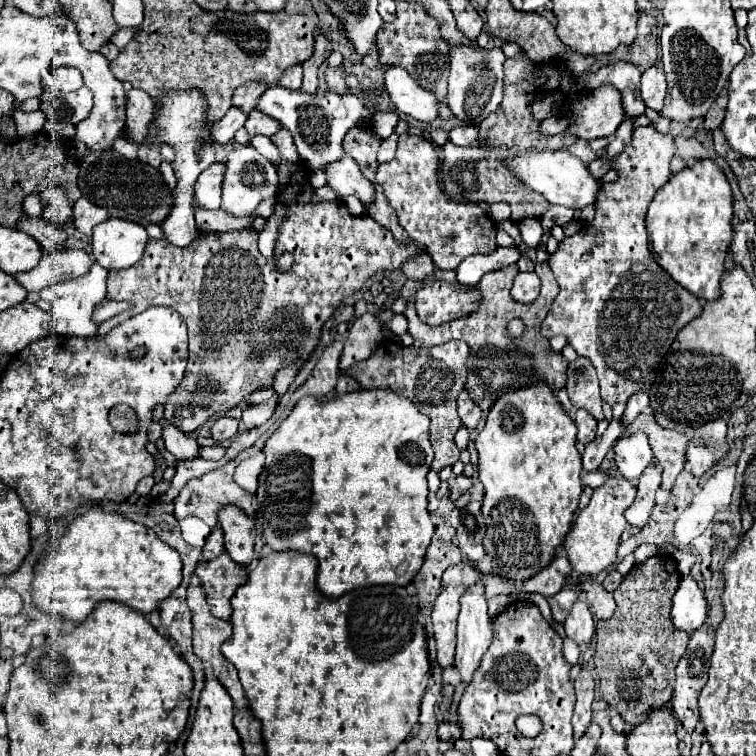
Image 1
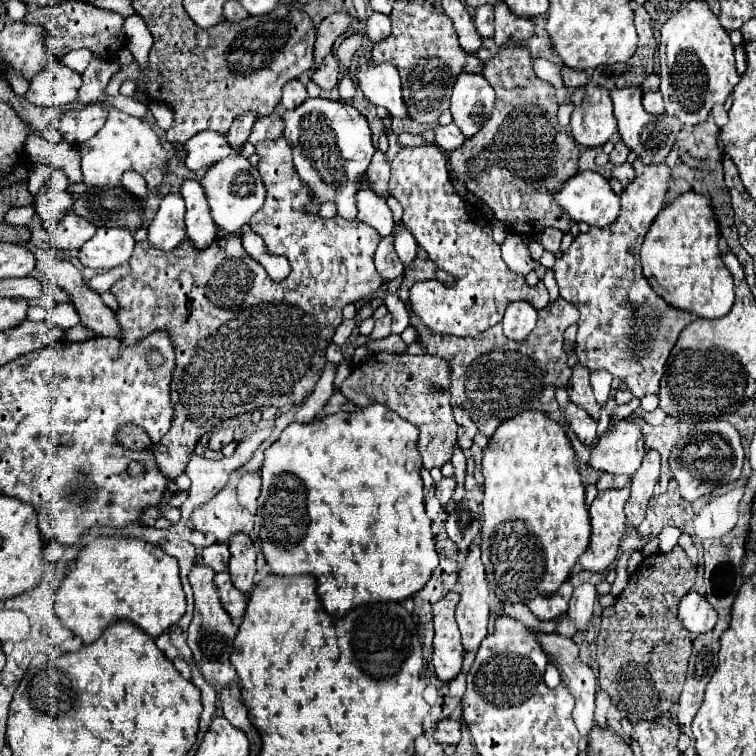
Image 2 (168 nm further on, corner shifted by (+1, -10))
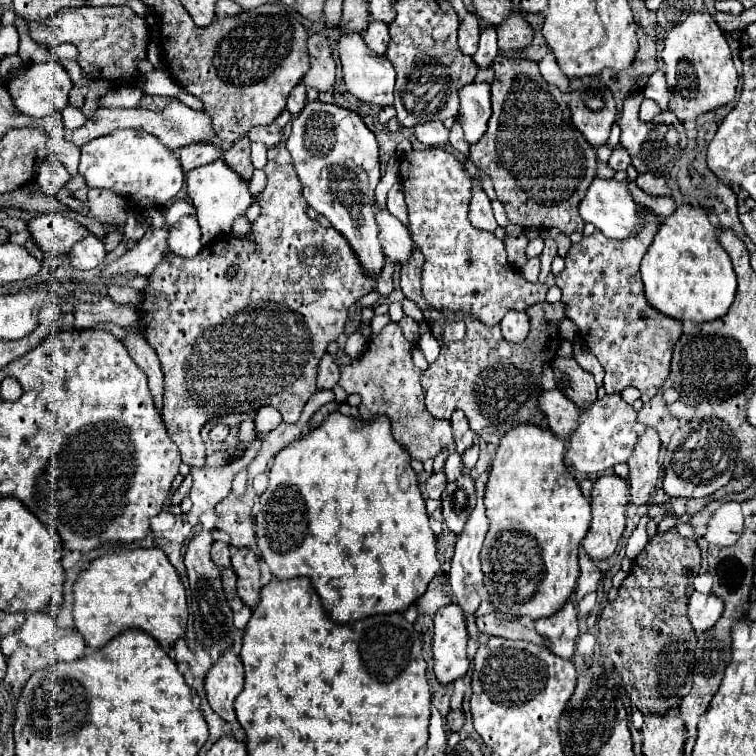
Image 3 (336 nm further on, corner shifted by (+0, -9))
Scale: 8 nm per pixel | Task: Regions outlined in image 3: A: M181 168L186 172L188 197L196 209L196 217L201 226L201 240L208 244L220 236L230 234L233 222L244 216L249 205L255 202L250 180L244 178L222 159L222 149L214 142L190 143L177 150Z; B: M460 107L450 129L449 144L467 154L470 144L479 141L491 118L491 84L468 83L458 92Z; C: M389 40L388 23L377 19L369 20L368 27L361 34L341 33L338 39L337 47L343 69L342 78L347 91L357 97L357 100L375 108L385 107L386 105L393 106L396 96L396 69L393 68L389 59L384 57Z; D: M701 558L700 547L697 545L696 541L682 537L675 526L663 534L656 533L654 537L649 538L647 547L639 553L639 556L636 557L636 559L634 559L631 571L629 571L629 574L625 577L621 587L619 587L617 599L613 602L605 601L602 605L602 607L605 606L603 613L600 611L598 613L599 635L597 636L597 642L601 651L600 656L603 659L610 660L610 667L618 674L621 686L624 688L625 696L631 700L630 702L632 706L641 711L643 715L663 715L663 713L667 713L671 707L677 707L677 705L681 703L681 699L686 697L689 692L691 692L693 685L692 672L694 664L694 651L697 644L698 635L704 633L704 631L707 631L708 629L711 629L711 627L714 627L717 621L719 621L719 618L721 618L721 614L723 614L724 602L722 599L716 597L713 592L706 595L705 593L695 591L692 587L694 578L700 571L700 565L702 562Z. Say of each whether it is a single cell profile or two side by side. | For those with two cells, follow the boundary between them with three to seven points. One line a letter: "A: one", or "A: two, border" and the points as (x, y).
A: two, border (221, 158), (219, 157), (216, 160), (201, 164), (186, 172)
B: two, border (457, 120), (463, 137), (470, 143)
C: two, border (360, 34), (364, 42), (373, 51), (383, 56)
D: two, border (694, 590), (688, 597), (686, 615), (697, 635)

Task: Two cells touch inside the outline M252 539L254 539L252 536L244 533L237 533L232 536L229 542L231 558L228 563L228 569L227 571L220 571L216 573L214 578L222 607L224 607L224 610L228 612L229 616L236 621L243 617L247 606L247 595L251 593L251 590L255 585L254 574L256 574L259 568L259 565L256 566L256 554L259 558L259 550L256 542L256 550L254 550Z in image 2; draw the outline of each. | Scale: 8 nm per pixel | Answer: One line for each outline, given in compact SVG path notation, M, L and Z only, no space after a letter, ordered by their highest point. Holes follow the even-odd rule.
M237 533L232 536L229 542L229 549L231 558L228 563L227 571L230 573L232 585L236 589L240 590L241 593L249 595L253 589L254 583L254 574L256 574L259 565L256 566L256 554L259 558L259 550L256 545L256 550L254 550L254 544L252 544L252 536L249 536L244 533Z
M220 571L214 578L215 585L218 589L220 601L224 610L228 612L234 620L242 619L247 606L247 595L240 592L232 585L230 573Z

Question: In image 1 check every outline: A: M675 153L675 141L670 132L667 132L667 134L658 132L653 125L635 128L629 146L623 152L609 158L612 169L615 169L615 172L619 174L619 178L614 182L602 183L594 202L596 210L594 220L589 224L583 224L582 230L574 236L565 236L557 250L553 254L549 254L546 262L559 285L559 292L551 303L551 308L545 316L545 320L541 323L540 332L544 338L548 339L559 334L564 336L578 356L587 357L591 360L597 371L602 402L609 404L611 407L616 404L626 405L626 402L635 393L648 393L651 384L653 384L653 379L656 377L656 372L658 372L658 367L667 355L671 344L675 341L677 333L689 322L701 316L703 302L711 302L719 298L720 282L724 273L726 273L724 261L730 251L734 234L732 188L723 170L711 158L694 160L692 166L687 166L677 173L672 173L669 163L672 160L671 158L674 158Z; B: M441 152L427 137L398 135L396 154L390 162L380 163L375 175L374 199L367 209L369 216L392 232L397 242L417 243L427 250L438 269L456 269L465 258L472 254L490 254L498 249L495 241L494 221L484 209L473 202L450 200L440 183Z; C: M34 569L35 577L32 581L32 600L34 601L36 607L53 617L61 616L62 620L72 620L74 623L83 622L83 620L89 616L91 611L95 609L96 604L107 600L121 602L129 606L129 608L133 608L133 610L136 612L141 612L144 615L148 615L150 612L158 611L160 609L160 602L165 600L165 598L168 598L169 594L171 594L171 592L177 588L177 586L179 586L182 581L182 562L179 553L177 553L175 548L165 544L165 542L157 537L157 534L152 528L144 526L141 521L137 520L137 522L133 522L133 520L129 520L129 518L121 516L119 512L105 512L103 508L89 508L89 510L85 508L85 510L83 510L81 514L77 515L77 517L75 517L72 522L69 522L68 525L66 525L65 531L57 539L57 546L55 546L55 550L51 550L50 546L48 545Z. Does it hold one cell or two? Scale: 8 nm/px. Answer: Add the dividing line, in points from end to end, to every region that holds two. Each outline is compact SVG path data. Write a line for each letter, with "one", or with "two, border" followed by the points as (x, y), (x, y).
A: two, border (672, 173), (649, 202), (645, 214), (646, 234), (654, 259), (673, 279), (702, 302)
B: two, border (375, 186), (377, 185), (383, 192), (384, 197), (395, 213), (397, 223), (412, 242)
C: one

